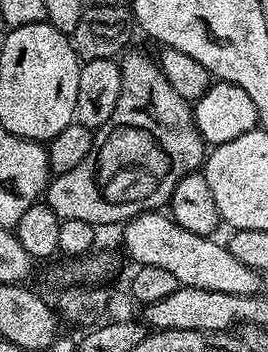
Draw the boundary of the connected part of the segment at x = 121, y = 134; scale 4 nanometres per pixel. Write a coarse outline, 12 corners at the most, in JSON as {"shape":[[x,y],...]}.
{"shape":[[130,49],[119,104],[43,201],[104,228],[160,211],[207,143]]}

